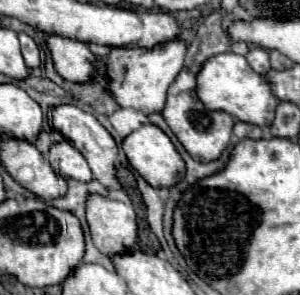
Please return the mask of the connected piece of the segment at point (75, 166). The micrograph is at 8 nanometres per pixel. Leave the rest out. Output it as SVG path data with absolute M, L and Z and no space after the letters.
M61 141L61 143L55 143L47 155L51 167L69 177L69 179L77 179L77 181L93 181L93 173L85 161L85 157L67 141Z

